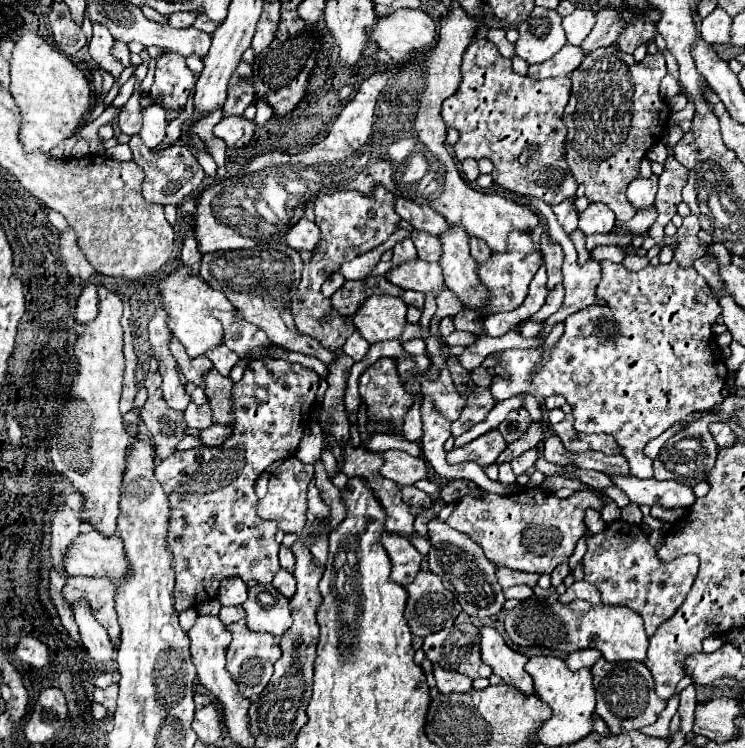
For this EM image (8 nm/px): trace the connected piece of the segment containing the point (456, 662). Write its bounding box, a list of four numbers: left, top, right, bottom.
[423,622,491,680]

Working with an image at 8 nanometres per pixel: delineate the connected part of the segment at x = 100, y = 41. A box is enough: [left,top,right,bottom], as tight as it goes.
[89,23,123,78]

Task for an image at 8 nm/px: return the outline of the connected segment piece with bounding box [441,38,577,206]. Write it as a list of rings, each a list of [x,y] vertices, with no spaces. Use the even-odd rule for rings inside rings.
[[[473,40],[463,54],[461,64],[463,80],[457,92],[443,102],[443,122],[449,128],[459,130],[461,138],[453,146],[457,160],[465,158],[489,158],[495,166],[493,180],[509,192],[535,196],[549,206],[561,204],[561,200],[575,200],[577,182],[565,162],[565,138],[557,128],[565,128],[561,114],[571,94],[569,78],[533,80],[529,76],[515,74],[511,60],[503,58],[491,40]],[[535,144],[537,154],[529,158],[529,164],[519,164],[523,148]]]

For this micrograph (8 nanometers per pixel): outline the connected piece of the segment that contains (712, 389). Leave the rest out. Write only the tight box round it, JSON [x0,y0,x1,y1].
[487,260,729,478]

